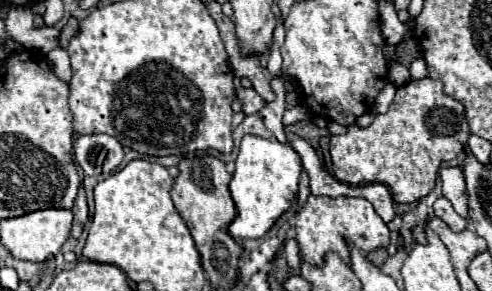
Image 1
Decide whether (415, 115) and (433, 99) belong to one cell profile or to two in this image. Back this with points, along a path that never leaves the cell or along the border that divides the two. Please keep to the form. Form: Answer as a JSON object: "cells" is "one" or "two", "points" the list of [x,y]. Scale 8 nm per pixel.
{"cells":"one","points":[[418,103]]}

